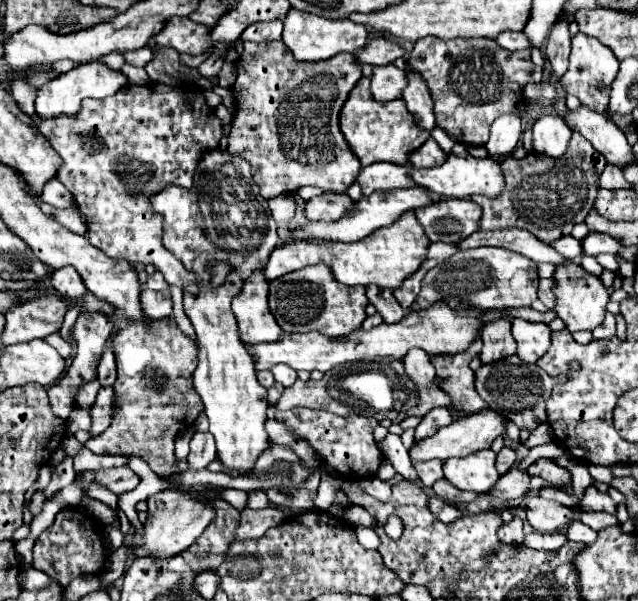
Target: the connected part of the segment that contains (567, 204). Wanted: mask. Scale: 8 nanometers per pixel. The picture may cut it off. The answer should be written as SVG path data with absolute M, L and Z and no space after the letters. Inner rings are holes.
M573 134L567 152L561 158L545 158L543 154L529 154L525 158L505 158L501 160L501 170L505 176L505 190L495 196L477 194L473 202L483 208L481 228L523 228L543 242L553 242L565 234L571 234L573 226L583 222L595 204L599 174L605 168L605 158L593 150L591 142Z

